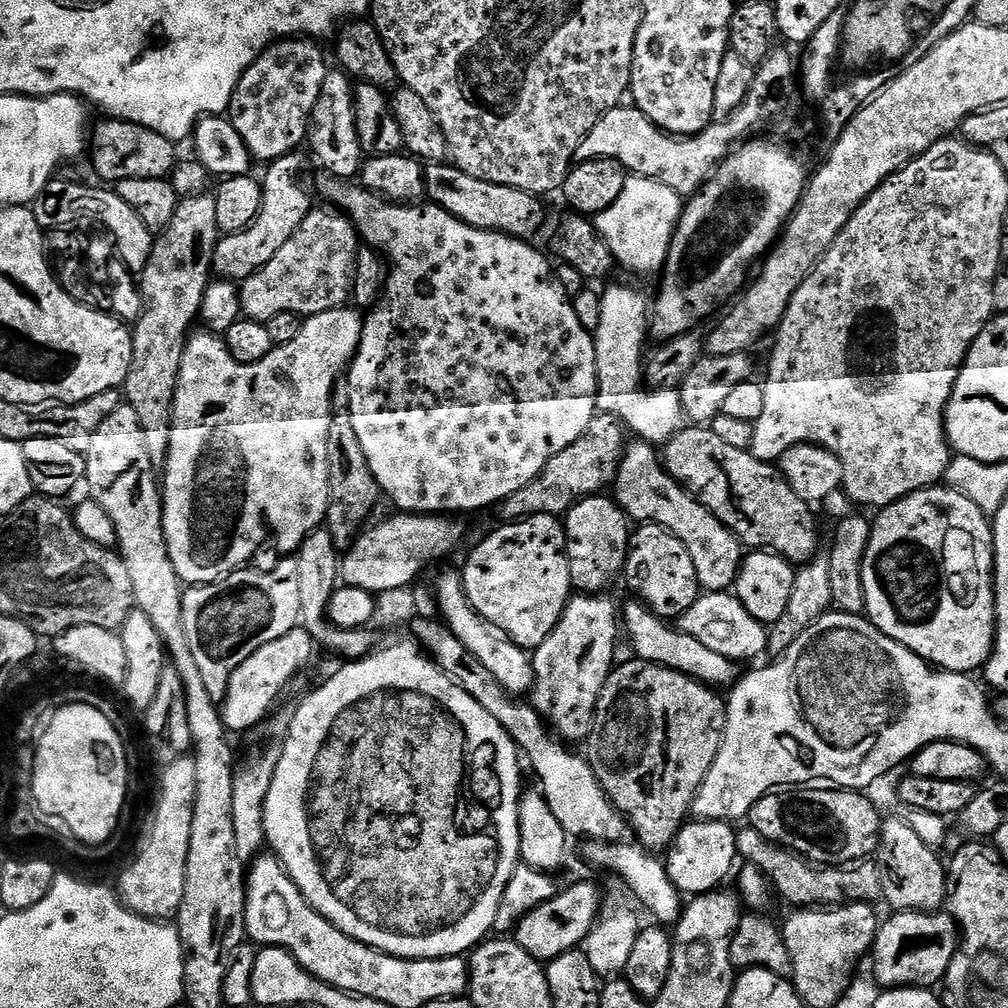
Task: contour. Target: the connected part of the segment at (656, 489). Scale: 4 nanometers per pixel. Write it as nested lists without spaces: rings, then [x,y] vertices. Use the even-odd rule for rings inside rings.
[[[632,442],[625,447],[624,457],[616,475],[614,499],[624,509],[629,521],[657,524],[670,530],[690,550],[698,582],[704,592],[727,592],[736,583],[740,565],[746,555],[740,539],[726,525],[718,522],[706,506],[702,506],[672,476],[664,470],[657,449],[651,444]]]

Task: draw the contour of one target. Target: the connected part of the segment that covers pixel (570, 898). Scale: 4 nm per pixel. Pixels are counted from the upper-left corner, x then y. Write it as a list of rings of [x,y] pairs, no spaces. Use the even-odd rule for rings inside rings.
[[[572,884],[568,889],[557,891],[552,900],[544,901],[542,906],[530,910],[520,919],[514,929],[514,939],[522,950],[526,950],[541,962],[557,960],[567,952],[579,949],[590,934],[602,909],[602,892],[592,884]]]

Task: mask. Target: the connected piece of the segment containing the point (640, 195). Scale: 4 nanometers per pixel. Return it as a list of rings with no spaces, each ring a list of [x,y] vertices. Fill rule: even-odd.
[[[629,175],[618,202],[594,217],[596,230],[612,251],[613,261],[632,272],[659,273],[668,260],[672,235],[680,224],[682,198],[661,180]]]

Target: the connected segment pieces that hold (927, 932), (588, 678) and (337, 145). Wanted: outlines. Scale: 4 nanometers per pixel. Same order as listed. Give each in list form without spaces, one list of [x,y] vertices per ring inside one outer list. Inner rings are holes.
[[[896,912],[881,923],[870,953],[872,972],[884,990],[927,988],[939,985],[958,947],[958,929],[953,917],[939,912]]]
[[[576,594],[564,608],[558,626],[531,653],[532,669],[534,670],[535,707],[541,717],[554,729],[555,735],[565,742],[572,740],[587,741],[592,734],[596,707],[600,701],[602,690],[606,686],[608,676],[612,673],[616,660],[616,628],[618,632],[618,604],[604,594]]]
[[[329,70],[326,82],[322,82],[322,94],[314,106],[312,123],[308,129],[307,147],[312,147],[316,160],[327,175],[345,182],[351,181],[360,171],[366,157],[356,129],[356,98],[354,81],[343,70]]]

